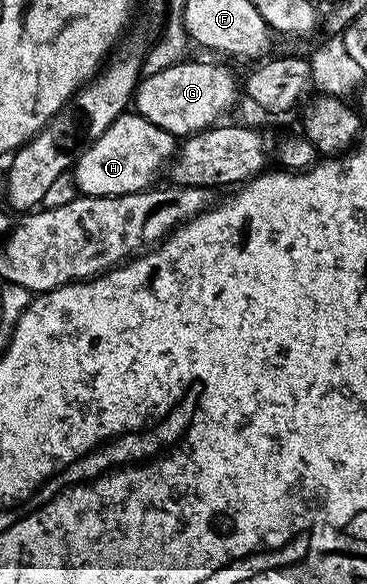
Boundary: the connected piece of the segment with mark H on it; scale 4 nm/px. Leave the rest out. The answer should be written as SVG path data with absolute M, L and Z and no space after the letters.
M134 111L122 113L109 131L77 159L73 167L75 185L85 197L120 197L126 193L142 193L156 184L159 172L170 166L177 152L177 139L169 131L161 131L157 123L149 123Z

